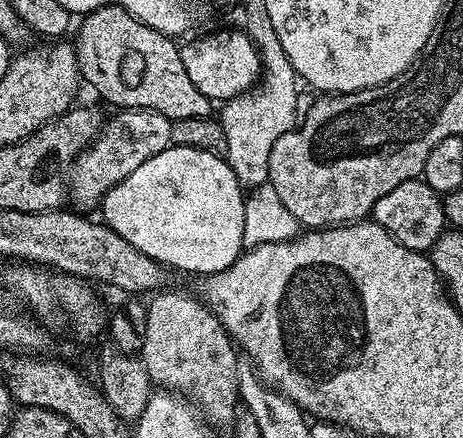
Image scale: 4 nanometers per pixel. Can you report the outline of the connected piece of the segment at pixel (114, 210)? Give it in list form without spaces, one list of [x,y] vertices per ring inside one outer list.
[[[165,147],[156,157],[144,161],[140,169],[128,173],[120,185],[108,189],[100,204],[101,222],[112,229],[132,249],[152,257],[163,268],[175,267],[190,275],[205,277],[228,269],[244,250],[244,209],[246,195],[237,183],[236,174],[221,155],[187,147]]]

